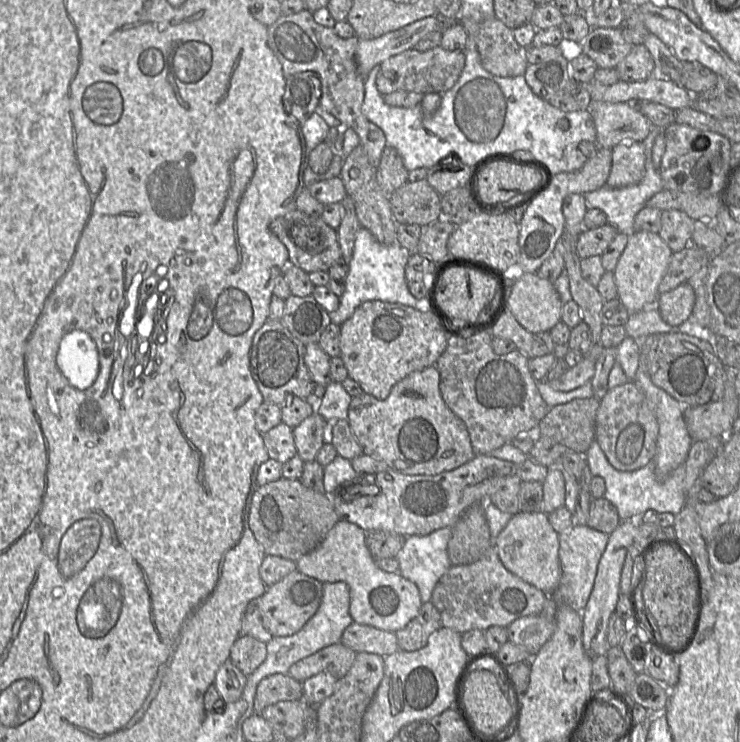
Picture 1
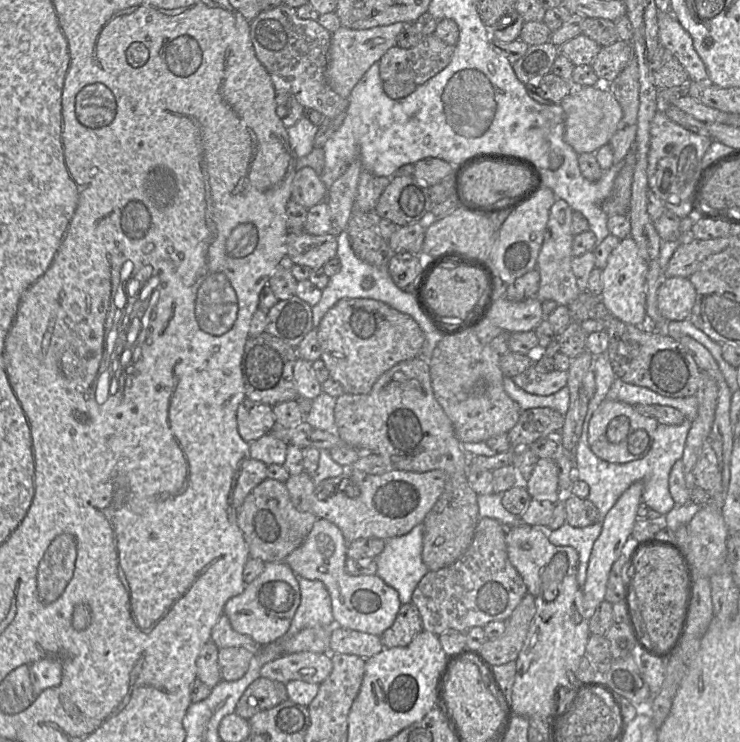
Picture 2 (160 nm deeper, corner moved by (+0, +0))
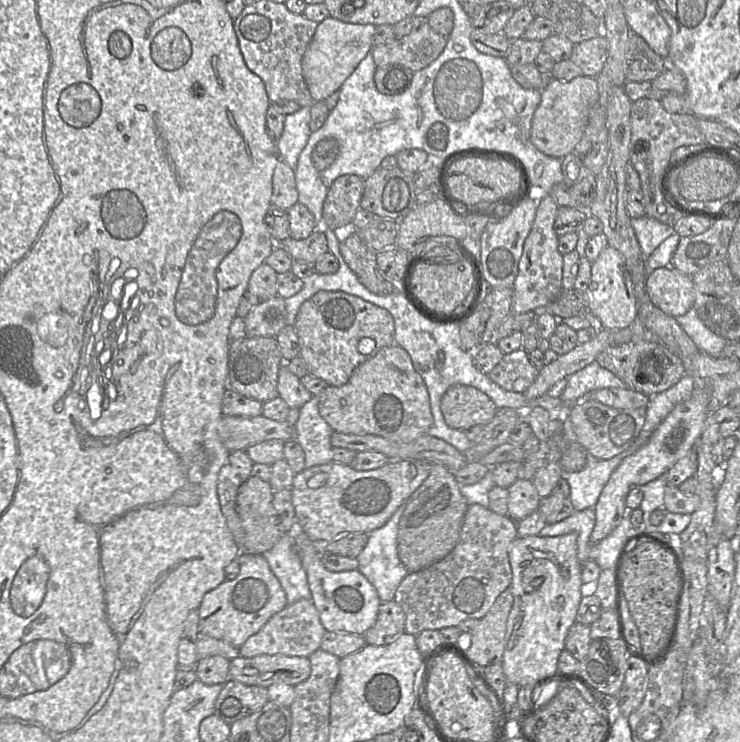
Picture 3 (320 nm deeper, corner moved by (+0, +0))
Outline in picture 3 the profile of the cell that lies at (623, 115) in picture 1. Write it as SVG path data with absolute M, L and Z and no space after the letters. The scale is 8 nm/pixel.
M578 76L569 82L550 79L541 91L541 101L532 118L531 143L545 155L558 159L573 152L584 134L590 108L598 100L599 91L596 78Z

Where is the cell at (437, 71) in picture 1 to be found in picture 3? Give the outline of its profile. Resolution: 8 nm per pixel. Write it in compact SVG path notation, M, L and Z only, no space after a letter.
M427 17L412 18L411 32L389 44L372 48L376 67L400 64L417 72L435 61L443 52L447 37L435 32Z

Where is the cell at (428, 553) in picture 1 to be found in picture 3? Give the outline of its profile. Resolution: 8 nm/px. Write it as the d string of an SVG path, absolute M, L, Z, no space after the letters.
M401 505L389 521L368 534L368 542L356 557L358 571L374 586L381 602L394 600L401 581L409 574L397 552L399 520L405 505Z

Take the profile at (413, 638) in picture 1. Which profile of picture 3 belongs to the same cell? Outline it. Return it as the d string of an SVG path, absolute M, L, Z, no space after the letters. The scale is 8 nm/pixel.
M394 600L381 602L375 623L362 636L367 644L389 644L404 632L405 621L405 613L398 603Z

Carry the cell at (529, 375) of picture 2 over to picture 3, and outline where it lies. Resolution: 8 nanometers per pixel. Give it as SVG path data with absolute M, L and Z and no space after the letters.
M519 349L504 354L488 373L489 378L505 390L523 393L534 382L539 372L529 362L528 353Z

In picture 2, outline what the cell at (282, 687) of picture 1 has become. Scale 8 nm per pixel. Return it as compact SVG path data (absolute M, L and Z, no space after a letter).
M259 677L246 688L234 713L248 720L256 713L271 709L287 699L284 683Z

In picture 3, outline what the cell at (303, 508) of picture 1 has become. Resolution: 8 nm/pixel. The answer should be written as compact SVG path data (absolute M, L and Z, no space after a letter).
M250 477L238 489L236 512L244 529L243 551L253 555L263 554L272 549L285 535L281 530L280 519L273 507L274 490L268 482L259 477Z

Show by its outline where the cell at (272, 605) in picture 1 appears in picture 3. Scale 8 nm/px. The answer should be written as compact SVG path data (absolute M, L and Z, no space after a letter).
M241 552L234 560L240 565L238 576L233 580L225 580L204 595L197 609L198 629L202 635L222 640L239 649L274 614L287 606L287 598L262 554Z

